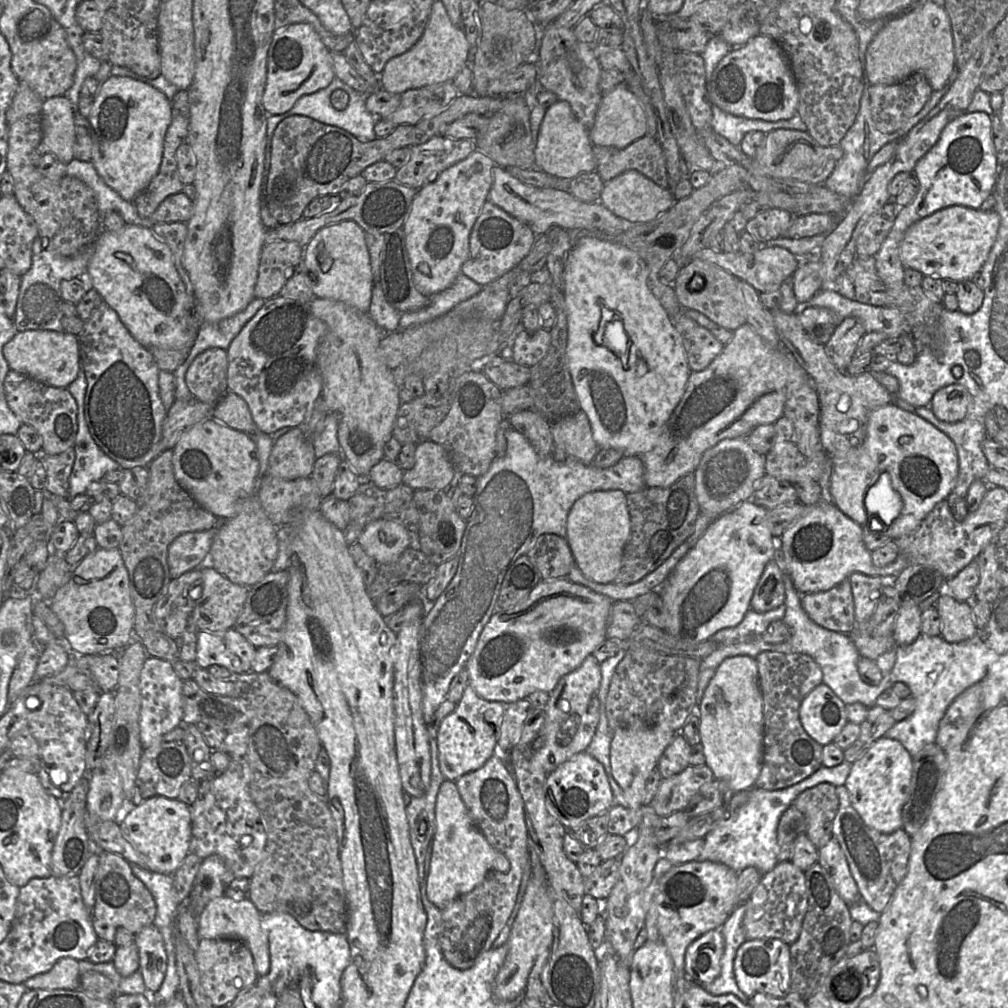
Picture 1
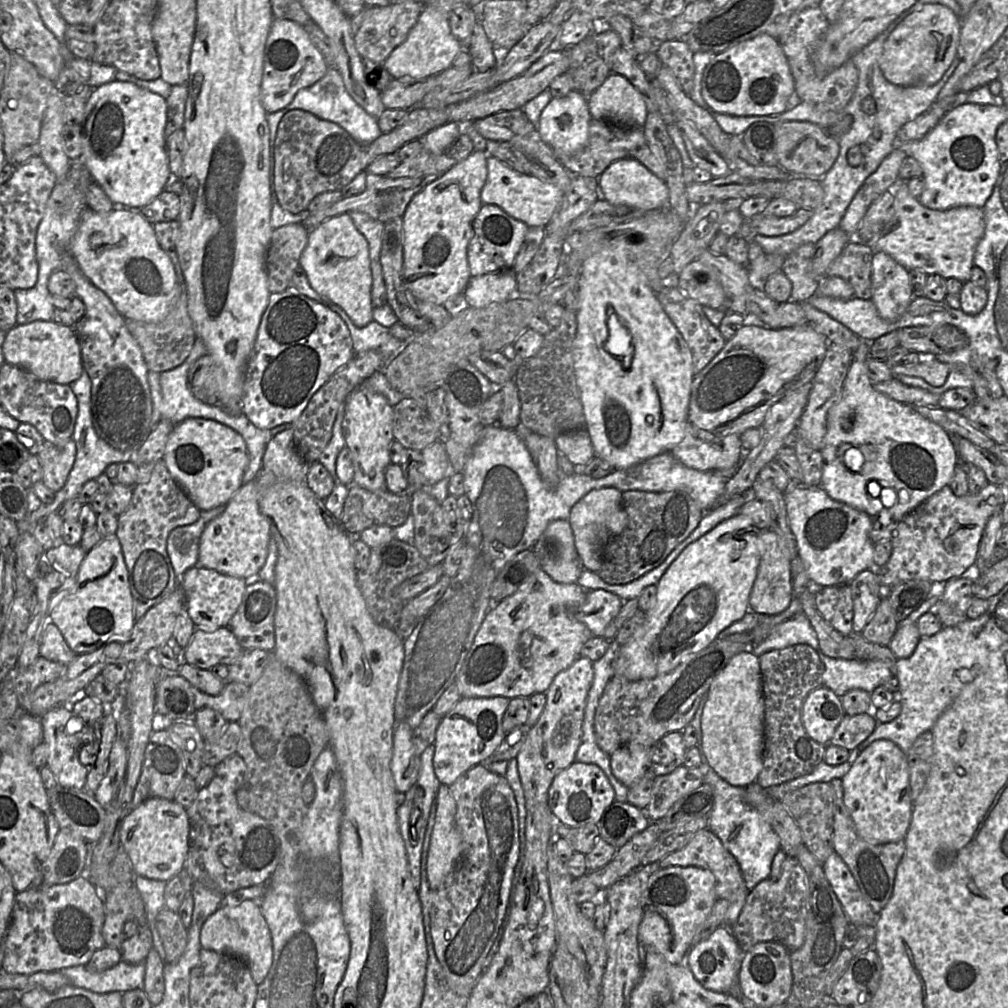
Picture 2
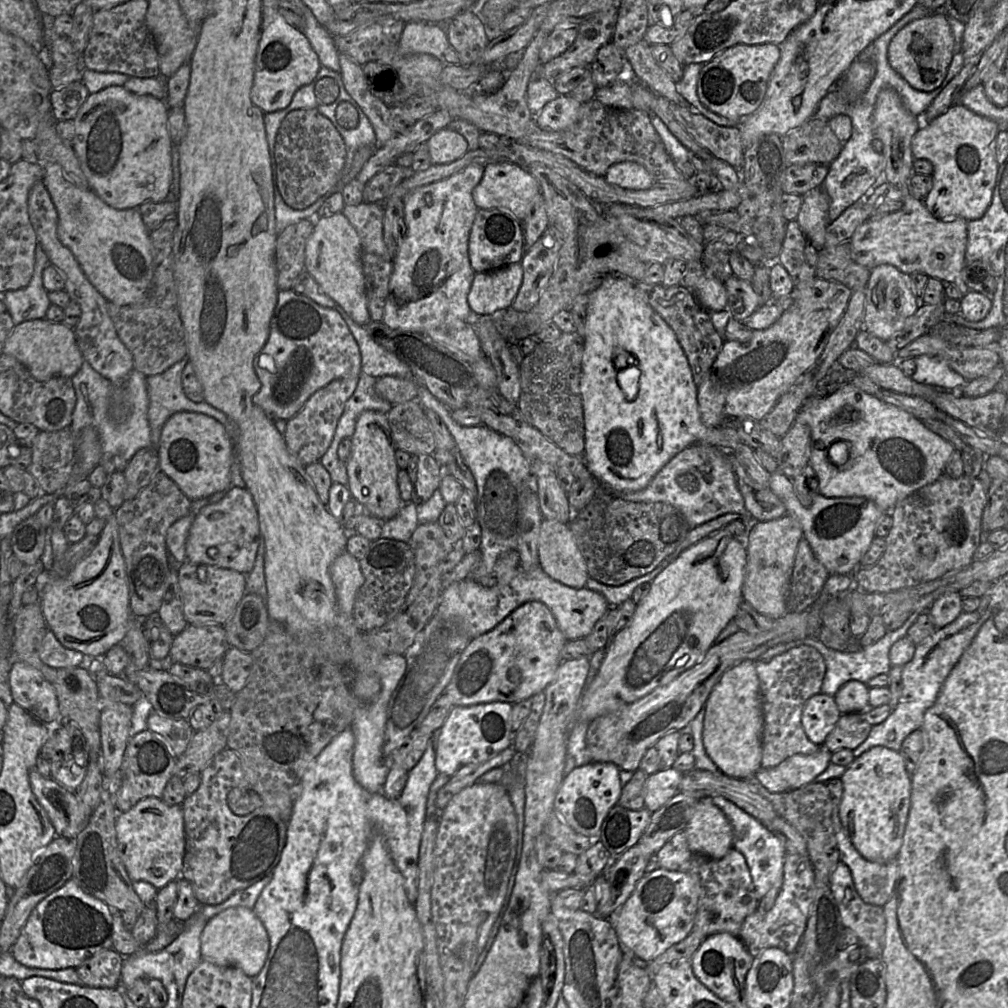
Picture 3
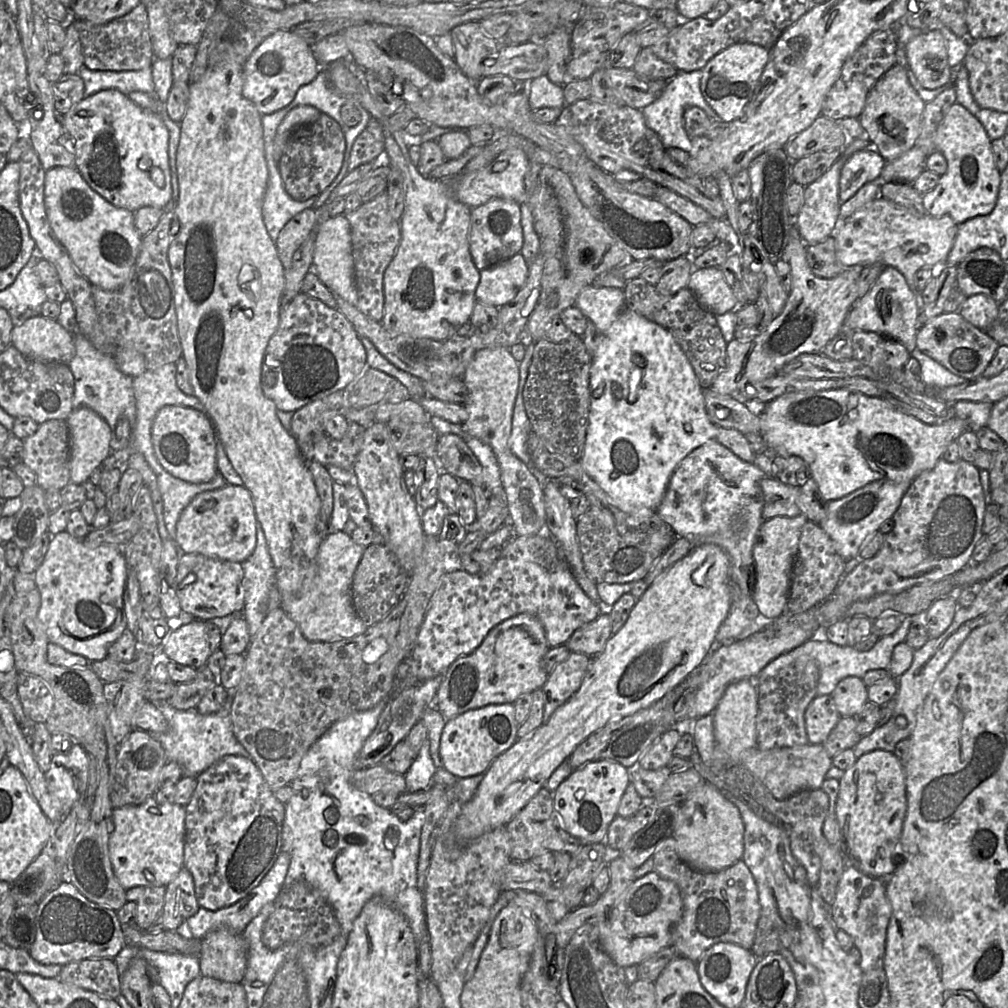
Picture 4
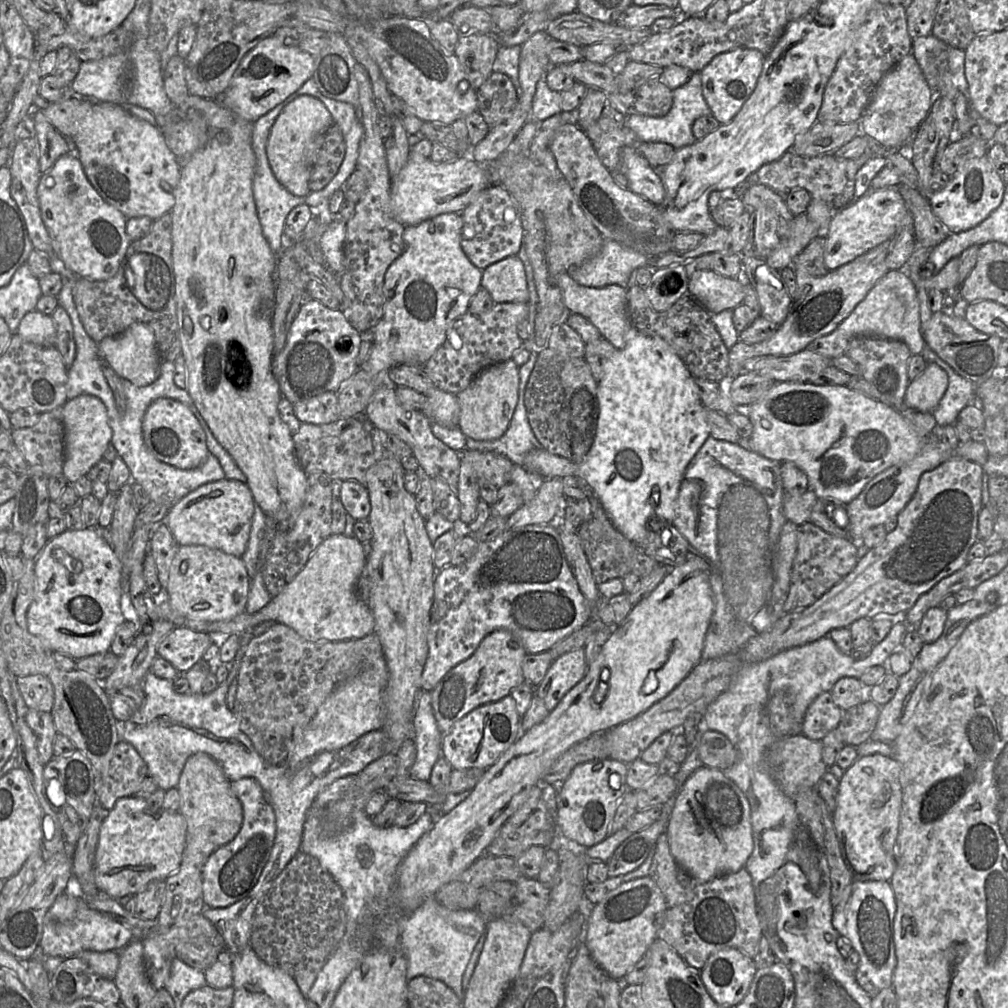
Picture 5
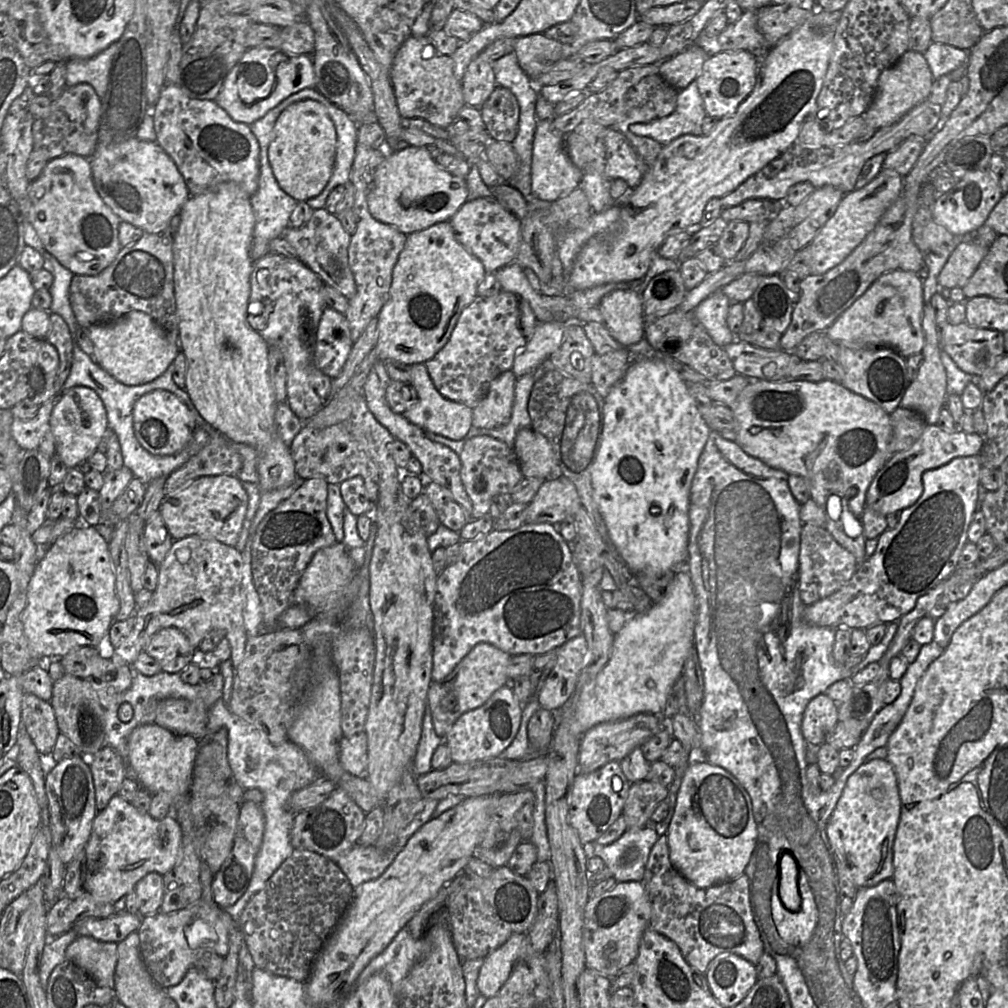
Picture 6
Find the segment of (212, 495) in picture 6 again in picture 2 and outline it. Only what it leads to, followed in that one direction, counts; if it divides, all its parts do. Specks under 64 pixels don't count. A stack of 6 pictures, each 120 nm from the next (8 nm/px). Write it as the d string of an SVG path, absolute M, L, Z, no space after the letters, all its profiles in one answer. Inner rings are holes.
M256 478L243 484L225 504L225 510L205 526L199 542L196 566L247 579L265 564L271 539L271 525L259 505Z

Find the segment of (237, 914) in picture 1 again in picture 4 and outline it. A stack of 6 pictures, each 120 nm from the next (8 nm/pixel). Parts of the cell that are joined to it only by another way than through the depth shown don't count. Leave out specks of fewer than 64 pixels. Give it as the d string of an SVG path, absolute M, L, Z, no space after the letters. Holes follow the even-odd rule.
M227 928L210 931L201 939L200 973L225 982L240 983L244 977L248 942Z

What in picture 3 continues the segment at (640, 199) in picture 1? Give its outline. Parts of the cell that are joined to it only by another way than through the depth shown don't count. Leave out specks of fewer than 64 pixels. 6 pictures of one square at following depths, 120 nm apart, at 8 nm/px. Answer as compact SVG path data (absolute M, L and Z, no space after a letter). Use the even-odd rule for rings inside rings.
M623 161L611 165L604 178L611 184L631 190L648 189L655 182L642 165L632 161Z

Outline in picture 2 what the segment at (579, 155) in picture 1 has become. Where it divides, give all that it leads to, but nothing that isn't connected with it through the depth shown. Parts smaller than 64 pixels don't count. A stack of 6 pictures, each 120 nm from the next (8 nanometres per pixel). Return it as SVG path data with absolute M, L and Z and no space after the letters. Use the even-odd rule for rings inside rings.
M572 90L565 96L552 98L542 110L538 134L558 159L567 158L585 147L588 140L590 120L587 97L580 91Z

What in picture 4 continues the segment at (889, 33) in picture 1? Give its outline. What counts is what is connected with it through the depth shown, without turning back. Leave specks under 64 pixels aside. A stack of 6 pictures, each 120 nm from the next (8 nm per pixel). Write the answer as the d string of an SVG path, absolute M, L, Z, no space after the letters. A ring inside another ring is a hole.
M925 30L911 39L906 45L906 57L922 87L936 89L950 82L947 45L939 30Z

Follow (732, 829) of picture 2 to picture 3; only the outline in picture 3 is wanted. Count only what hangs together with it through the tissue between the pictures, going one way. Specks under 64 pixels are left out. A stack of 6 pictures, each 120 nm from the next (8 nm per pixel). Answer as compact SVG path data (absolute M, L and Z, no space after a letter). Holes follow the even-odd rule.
M714 796L710 799L724 812L732 825L733 849L739 851L746 859L758 901L771 888L777 887L780 890L783 884L784 861L787 853L782 842L764 824L728 799L722 796Z

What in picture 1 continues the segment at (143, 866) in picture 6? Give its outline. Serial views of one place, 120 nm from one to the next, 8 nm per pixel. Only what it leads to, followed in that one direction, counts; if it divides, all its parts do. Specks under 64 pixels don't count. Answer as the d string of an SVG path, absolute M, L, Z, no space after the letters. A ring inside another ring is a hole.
M152 796L130 811L120 828L124 837L146 858L148 866L156 873L173 875L189 853L192 833L190 806L179 799Z

